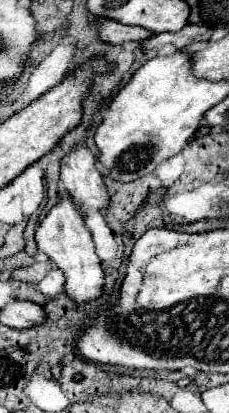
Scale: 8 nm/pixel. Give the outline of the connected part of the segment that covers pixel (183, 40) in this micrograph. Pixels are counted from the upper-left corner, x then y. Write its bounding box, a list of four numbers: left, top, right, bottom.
[139,25,211,49]

